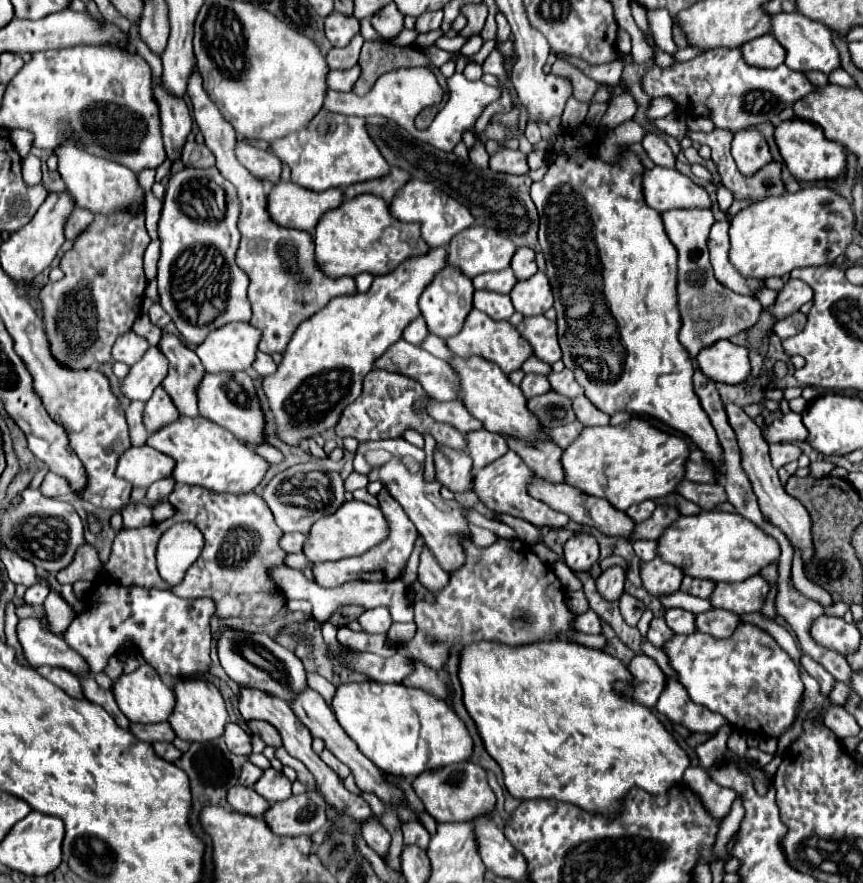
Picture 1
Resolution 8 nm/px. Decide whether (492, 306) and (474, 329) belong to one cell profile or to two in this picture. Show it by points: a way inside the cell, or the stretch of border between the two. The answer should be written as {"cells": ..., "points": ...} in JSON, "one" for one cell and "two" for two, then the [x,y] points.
{"cells":"two","points":[[474,309],[484,312],[489,318],[492,318],[493,320],[509,321]]}

